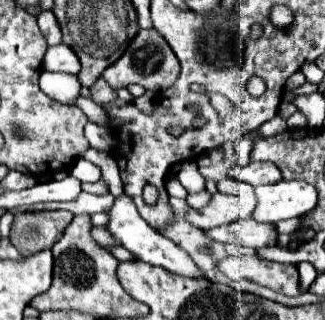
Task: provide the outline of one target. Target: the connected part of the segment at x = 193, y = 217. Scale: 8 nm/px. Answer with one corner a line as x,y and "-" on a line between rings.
216,193
216,195
212,195
210,203
204,209
200,209
200,211
190,209
188,221
200,229
212,229
218,225
230,225
238,219
252,217
254,207
256,207
254,195
234,197
234,195

